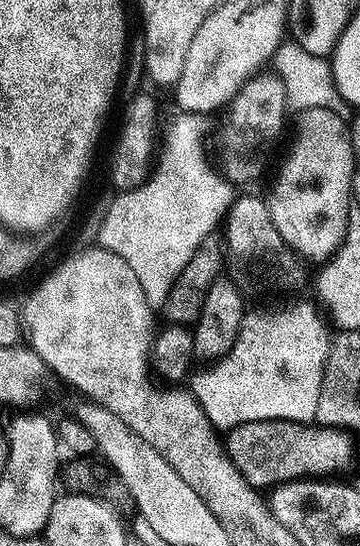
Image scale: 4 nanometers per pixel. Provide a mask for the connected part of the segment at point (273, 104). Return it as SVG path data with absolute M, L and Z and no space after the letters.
M257 73L252 76L251 79L248 80L247 83L242 85L242 89L239 93L237 93L234 98L232 98L232 102L230 106L227 108L226 114L228 114L228 120L224 123L224 128L220 131L220 163L218 159L218 167L222 172L225 179L228 180L229 183L233 185L239 185L239 183L252 183L256 178L259 177L260 174L264 171L264 166L268 163L268 154L272 151L272 146L275 145L276 142L280 139L280 134L284 131L284 111L287 112L289 110L288 98L284 93L284 86L280 81L279 75L275 73L269 73L269 75L264 75L265 73Z

